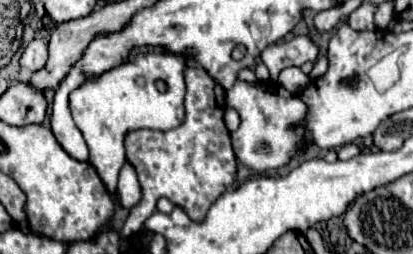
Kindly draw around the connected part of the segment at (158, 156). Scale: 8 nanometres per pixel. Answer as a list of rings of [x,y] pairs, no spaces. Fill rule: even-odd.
[[[187,68],[185,84],[185,120],[179,128],[167,132],[133,130],[125,136],[127,162],[131,162],[139,174],[143,200],[131,208],[121,230],[123,238],[141,232],[143,222],[155,212],[159,198],[169,198],[175,206],[185,210],[193,222],[201,222],[211,204],[235,182],[237,158],[231,150],[229,130],[223,122],[227,106],[225,90],[203,68]]]

